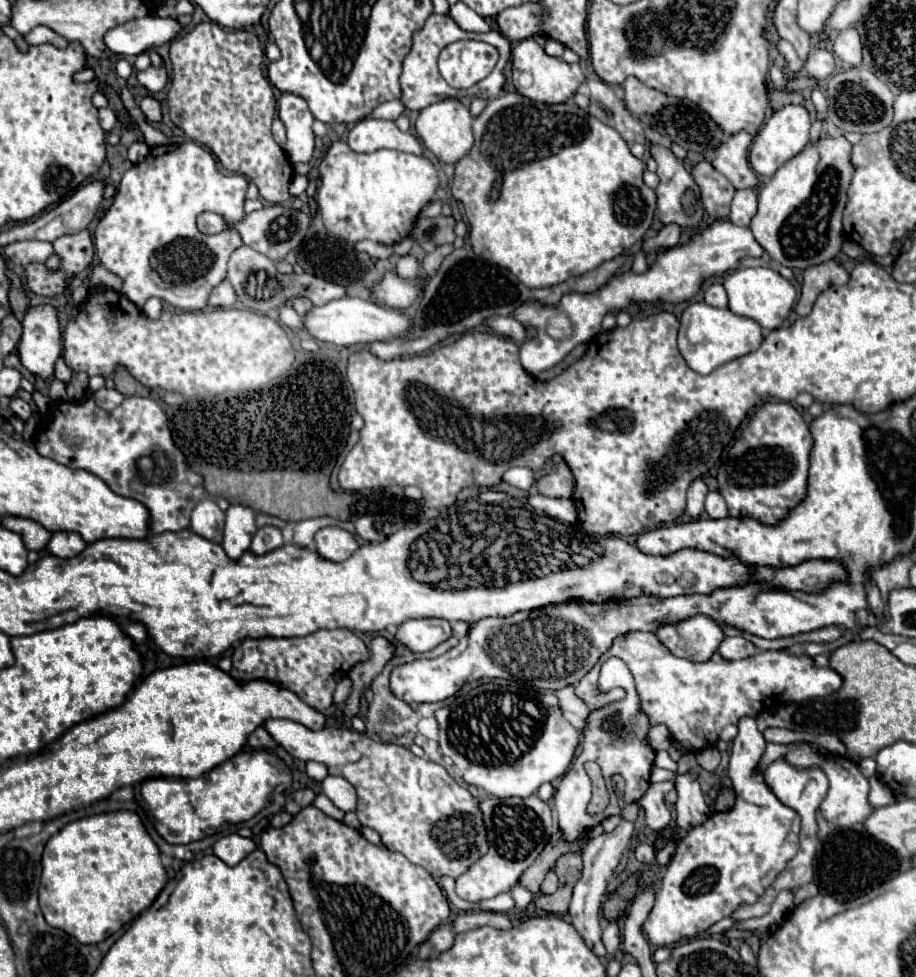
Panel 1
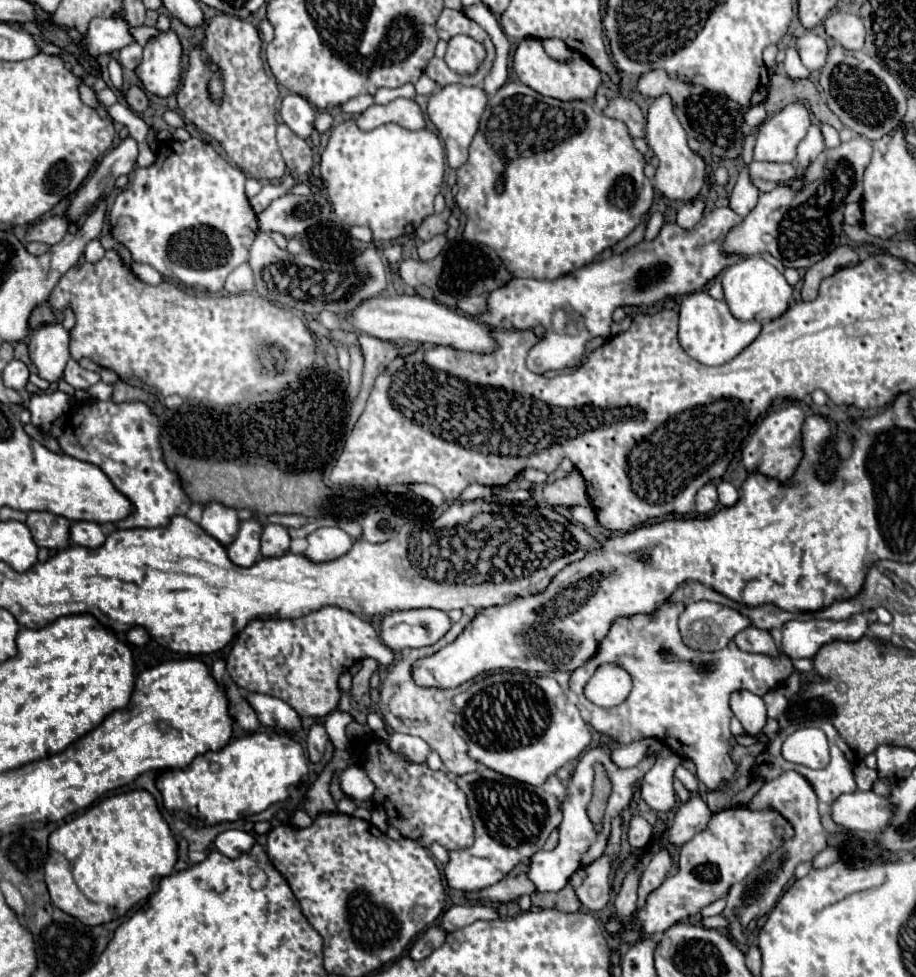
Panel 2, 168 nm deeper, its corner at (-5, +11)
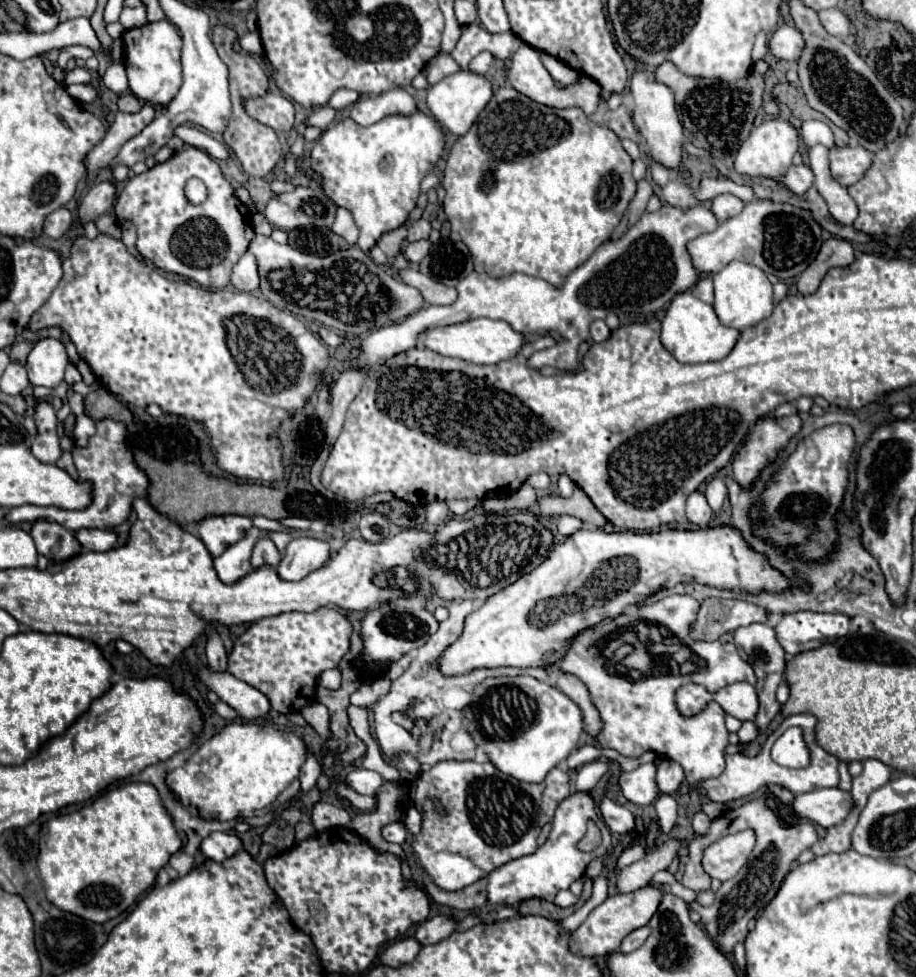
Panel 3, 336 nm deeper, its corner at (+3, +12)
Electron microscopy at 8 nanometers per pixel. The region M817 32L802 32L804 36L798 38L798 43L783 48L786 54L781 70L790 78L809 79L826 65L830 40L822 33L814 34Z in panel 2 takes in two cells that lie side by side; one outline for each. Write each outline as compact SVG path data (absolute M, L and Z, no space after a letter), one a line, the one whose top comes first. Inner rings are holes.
M814 30L802 32L804 36L798 38L798 43L795 42L804 66L811 70L812 75L826 65L830 47L830 40L822 33L821 36L814 34L817 32Z
M795 45L792 48L784 47L785 59L781 65L781 70L790 78L809 79L812 76L811 70L804 66L802 59L799 56L798 49Z

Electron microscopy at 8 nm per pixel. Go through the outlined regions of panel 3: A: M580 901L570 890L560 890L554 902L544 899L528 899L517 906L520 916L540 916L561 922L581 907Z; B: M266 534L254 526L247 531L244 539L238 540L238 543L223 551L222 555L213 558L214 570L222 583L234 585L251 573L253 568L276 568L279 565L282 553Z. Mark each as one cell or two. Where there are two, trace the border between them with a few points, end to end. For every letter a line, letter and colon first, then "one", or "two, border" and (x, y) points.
A: two, border (579, 900), (567, 907), (557, 906), (553, 903)
B: two, border (266, 536), (263, 535), (253, 545), (249, 556), (249, 563), (253, 567)

